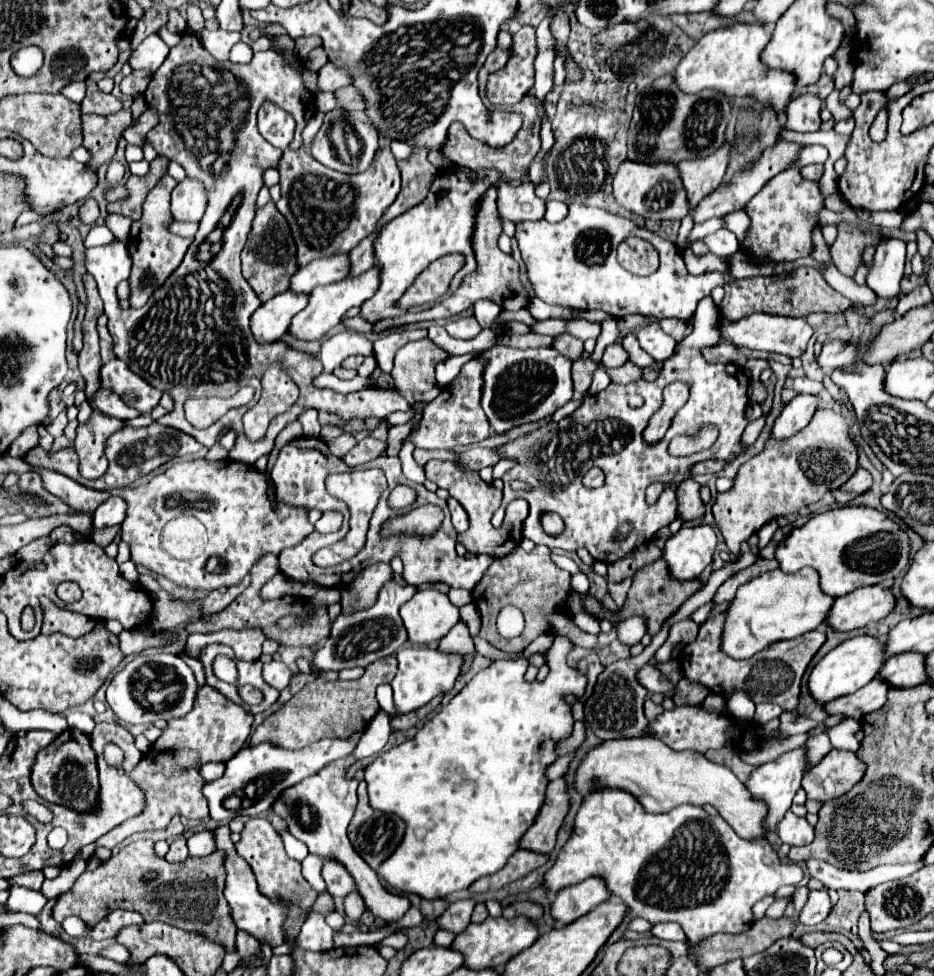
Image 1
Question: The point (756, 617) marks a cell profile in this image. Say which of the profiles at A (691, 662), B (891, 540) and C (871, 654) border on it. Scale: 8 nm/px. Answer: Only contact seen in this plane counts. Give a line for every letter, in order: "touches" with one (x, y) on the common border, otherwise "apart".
A: touches (759, 650)
B: touches (815, 571)
C: apart

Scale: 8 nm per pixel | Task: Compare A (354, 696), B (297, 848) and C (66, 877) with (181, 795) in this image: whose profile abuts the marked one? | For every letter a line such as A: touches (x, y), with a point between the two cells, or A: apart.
A: touches (249, 736)
B: apart
C: touches (78, 859)

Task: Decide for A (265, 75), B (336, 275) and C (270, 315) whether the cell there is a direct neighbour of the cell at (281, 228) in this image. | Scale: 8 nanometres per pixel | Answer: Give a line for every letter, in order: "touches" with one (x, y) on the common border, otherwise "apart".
A: touches (241, 262)
B: touches (290, 278)
C: touches (274, 296)

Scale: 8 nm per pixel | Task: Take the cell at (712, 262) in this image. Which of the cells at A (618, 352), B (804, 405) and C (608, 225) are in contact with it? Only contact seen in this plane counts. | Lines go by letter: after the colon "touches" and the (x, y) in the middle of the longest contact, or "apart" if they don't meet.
A: apart
B: apart
C: touches (701, 272)

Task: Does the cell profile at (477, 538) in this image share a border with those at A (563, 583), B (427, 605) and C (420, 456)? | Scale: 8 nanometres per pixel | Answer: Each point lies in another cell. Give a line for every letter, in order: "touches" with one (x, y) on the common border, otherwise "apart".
A: touches (506, 555)
B: apart
C: touches (440, 459)

